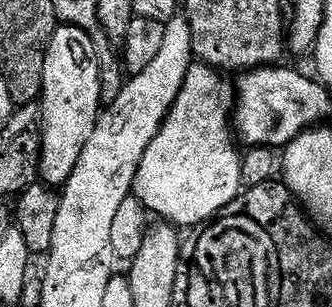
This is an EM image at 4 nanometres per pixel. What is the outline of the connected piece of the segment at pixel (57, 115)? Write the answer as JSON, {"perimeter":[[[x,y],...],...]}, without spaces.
{"perimeter":[[[56,25],[55,35],[45,56],[45,76],[41,109],[43,111],[43,143],[39,161],[39,178],[52,188],[61,188],[73,176],[93,128],[97,128],[101,113],[101,63],[95,55],[92,35],[79,26]]]}

